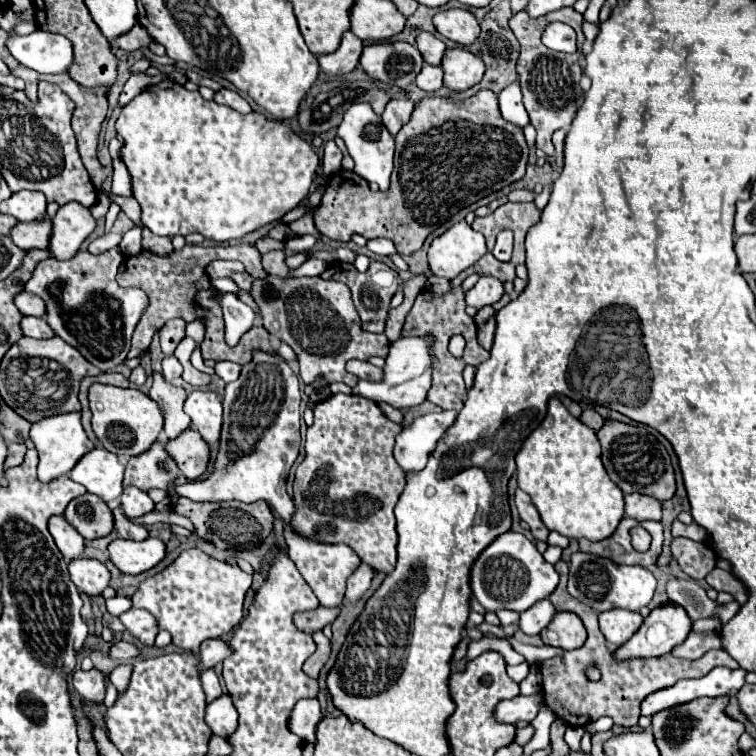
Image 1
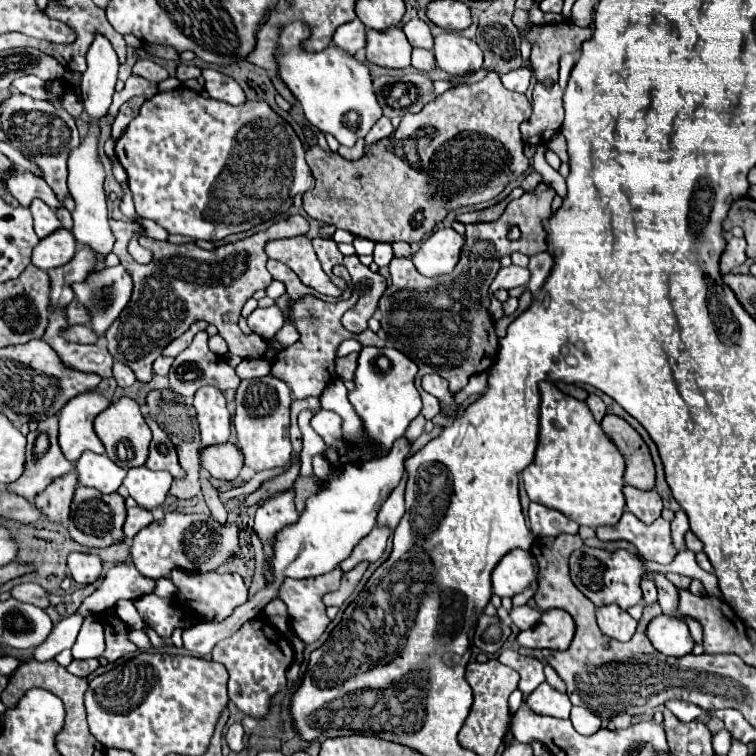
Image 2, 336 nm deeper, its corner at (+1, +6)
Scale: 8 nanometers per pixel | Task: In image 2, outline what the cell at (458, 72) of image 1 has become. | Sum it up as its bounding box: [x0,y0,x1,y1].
[434,33,482,75]

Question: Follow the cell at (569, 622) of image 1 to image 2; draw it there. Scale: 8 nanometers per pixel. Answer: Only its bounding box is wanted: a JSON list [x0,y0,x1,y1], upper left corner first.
[516,609,576,649]

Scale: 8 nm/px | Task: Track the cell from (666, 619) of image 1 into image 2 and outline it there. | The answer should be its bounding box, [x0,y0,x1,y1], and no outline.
[646,615,694,657]

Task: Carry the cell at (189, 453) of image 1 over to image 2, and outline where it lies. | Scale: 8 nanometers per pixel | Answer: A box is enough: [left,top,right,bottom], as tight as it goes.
[200,443,244,481]

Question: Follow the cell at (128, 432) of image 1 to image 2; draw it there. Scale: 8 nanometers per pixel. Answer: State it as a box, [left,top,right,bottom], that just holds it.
[94,397,152,469]

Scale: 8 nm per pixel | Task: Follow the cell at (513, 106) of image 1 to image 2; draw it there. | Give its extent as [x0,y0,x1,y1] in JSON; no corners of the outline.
[502,67,532,93]

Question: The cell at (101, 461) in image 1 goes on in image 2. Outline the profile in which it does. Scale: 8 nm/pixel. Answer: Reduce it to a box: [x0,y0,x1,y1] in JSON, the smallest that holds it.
[76,451,126,493]

